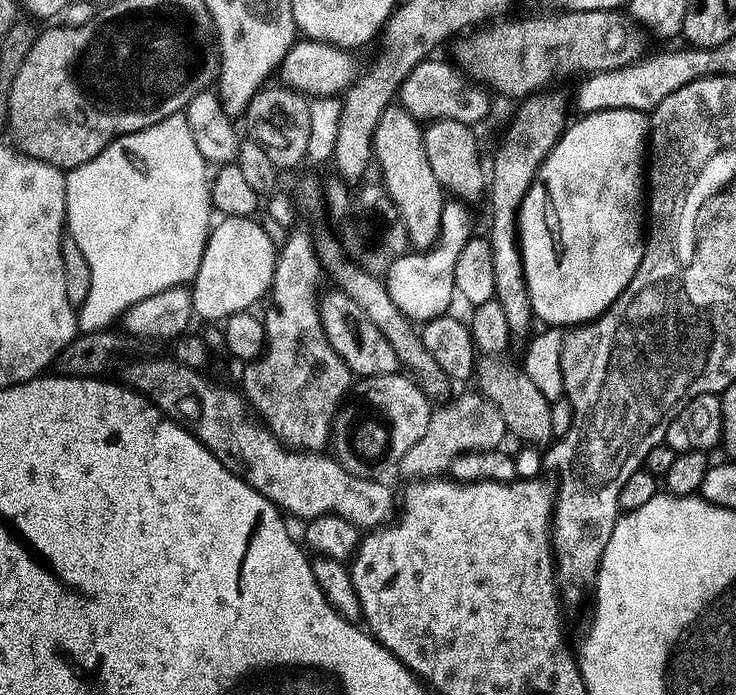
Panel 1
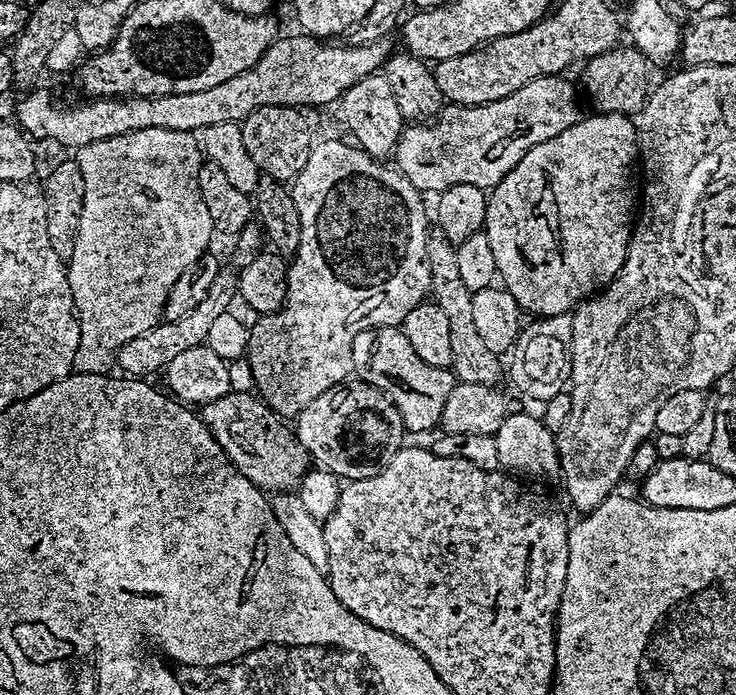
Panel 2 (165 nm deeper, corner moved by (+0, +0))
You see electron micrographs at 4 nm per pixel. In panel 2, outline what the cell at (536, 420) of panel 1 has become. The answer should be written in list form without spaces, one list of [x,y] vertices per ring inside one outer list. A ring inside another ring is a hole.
[[[436,230],[429,235],[426,242],[426,254],[430,262],[430,296],[434,303],[446,313],[446,319],[450,321],[450,354],[452,355],[451,371],[455,379],[461,384],[491,384],[499,385],[500,379],[505,379],[506,368],[500,365],[501,357],[494,351],[486,347],[486,342],[478,335],[478,330],[474,327],[474,302],[472,292],[462,283],[462,277],[458,270],[458,254],[455,245],[444,237],[444,233]]]

